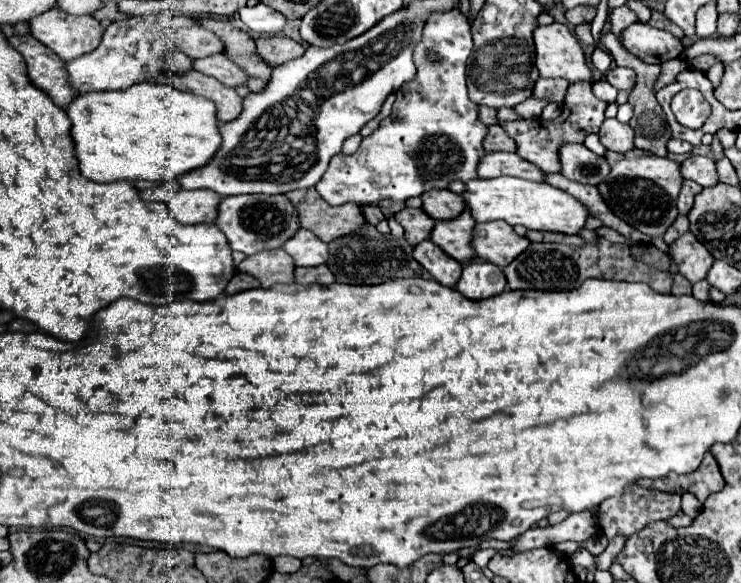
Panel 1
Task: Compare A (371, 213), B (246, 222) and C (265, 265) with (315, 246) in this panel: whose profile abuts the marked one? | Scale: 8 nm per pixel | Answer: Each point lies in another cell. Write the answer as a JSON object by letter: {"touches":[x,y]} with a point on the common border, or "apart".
{"A":"apart","B":{"touches":[290,238]},"C":{"touches":[290,255]}}

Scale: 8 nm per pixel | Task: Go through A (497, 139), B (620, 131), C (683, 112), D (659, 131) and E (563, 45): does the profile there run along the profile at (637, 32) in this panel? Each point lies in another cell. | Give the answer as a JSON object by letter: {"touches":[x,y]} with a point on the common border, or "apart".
{"A":"apart","B":"apart","C":"apart","D":{"touches":[636,56]},"E":"apart"}

